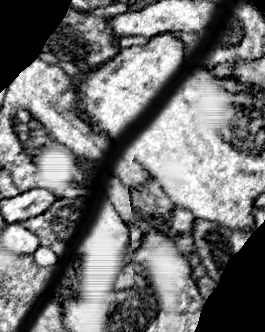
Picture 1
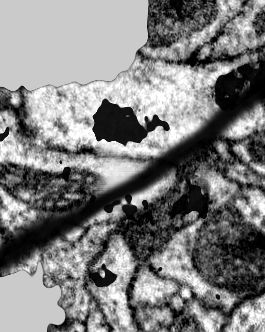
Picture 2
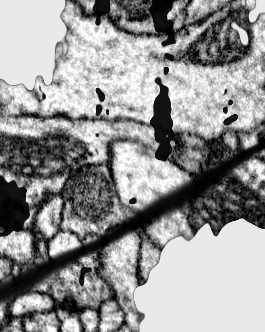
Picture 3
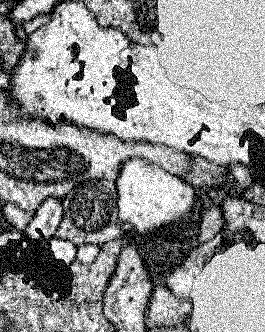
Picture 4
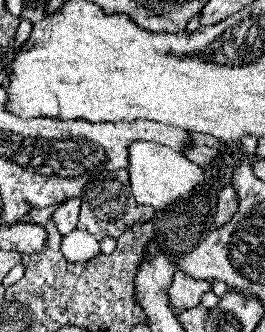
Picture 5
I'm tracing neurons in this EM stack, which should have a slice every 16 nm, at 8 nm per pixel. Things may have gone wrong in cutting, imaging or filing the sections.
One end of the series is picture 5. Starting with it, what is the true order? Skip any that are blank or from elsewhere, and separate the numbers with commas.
5, 3, 2, 4, 1

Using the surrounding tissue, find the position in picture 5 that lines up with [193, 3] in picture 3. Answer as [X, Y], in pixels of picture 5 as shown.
[212, 3]

